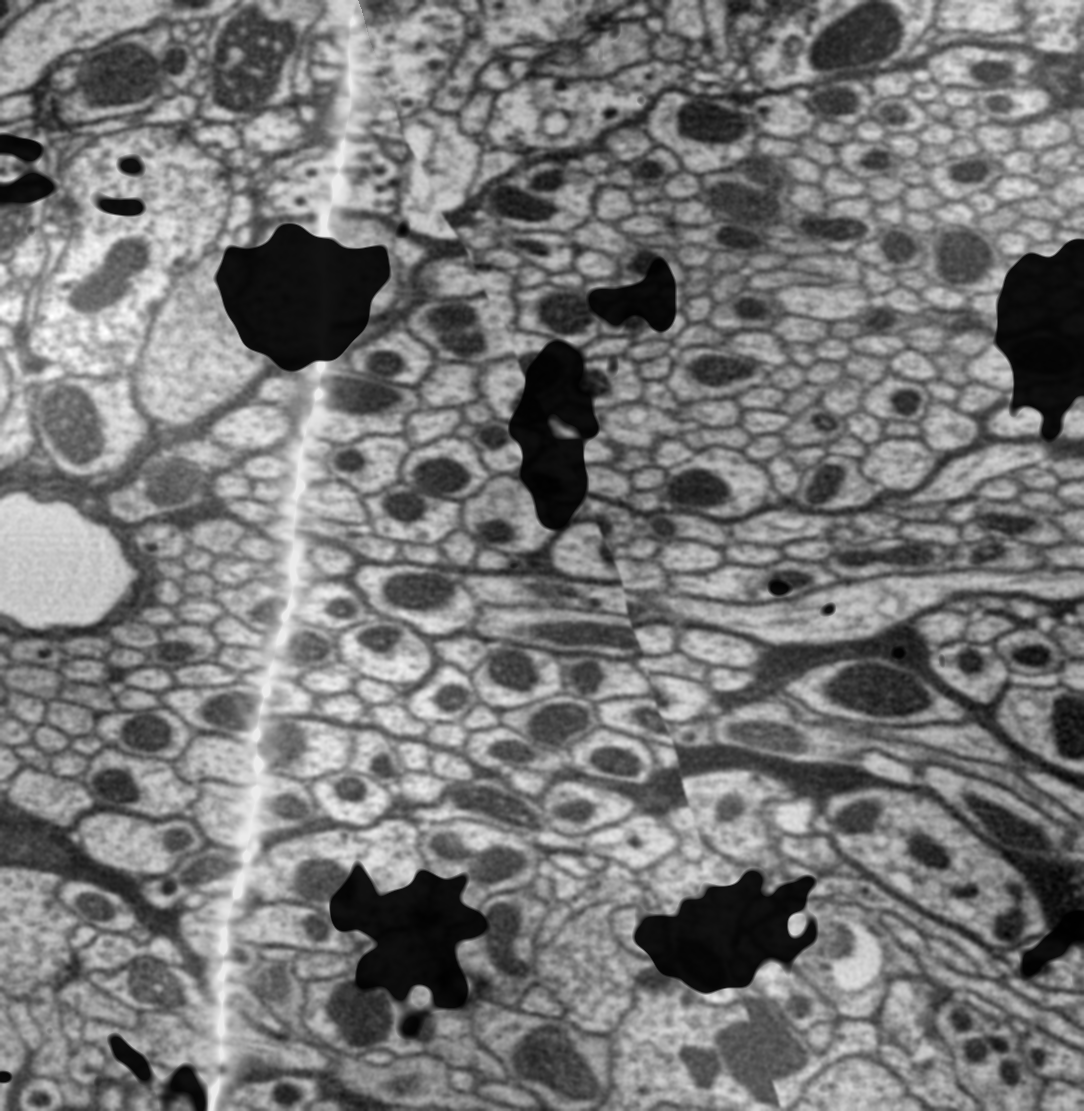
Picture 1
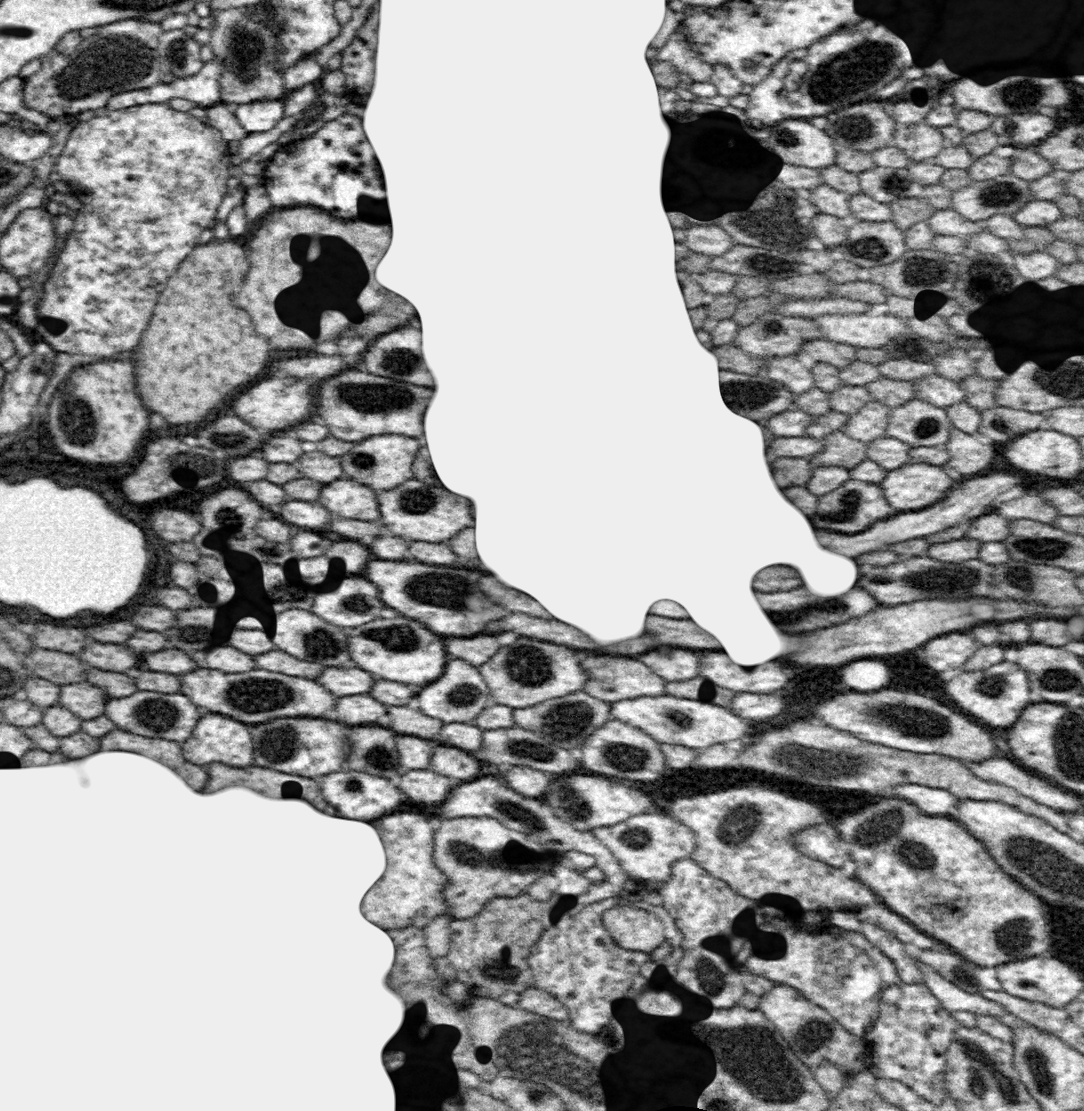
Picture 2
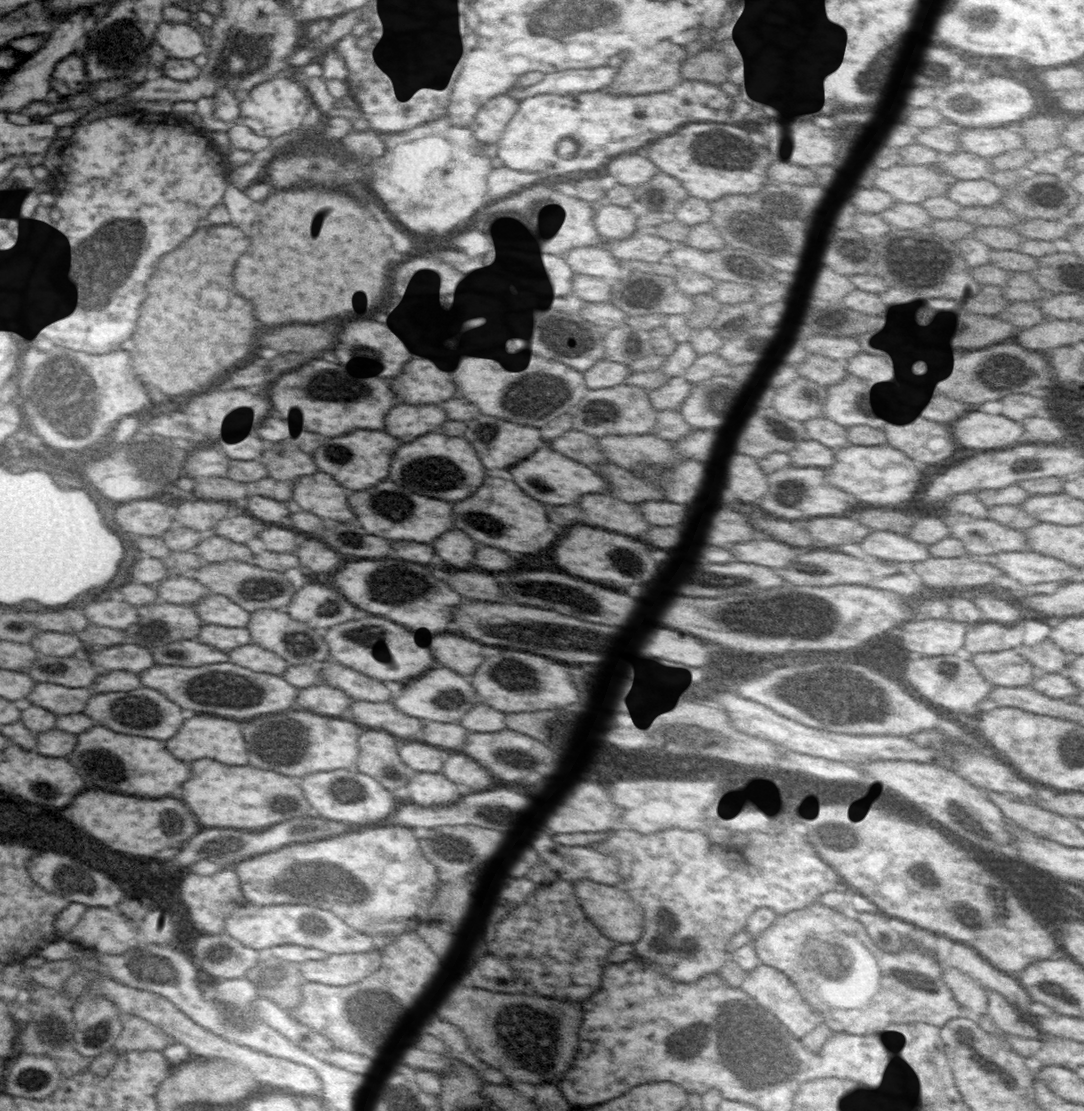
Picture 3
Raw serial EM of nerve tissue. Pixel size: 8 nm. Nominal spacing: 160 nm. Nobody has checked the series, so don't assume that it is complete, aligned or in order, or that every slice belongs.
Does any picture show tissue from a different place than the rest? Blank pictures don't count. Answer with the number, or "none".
none

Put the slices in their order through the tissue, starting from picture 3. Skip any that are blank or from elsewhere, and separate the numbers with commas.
3, 1, 2

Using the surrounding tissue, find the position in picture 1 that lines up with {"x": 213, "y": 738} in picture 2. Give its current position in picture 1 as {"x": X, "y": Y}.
{"x": 218, "y": 759}

